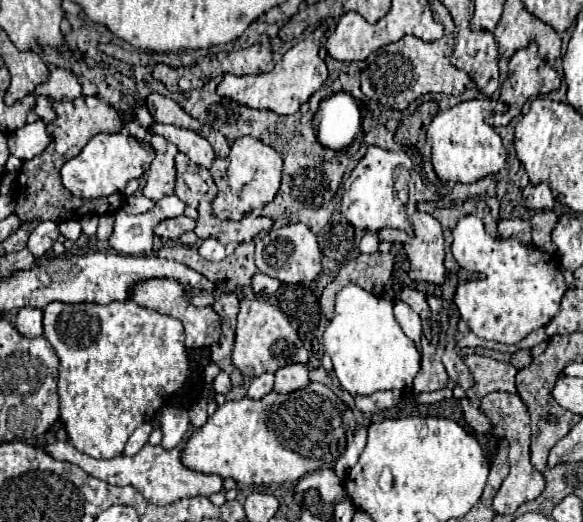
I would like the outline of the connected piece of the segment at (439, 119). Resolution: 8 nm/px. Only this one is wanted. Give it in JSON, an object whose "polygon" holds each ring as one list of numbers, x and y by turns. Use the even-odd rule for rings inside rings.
{"polygon":[[488,98,468,100,456,104,454,108,440,112,428,126,428,142,432,144,432,164,442,182,462,182,472,184,488,174,496,174,506,164,506,148,502,138,492,126,486,124,493,104]]}

